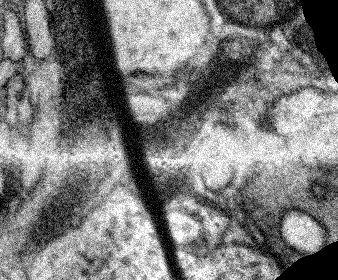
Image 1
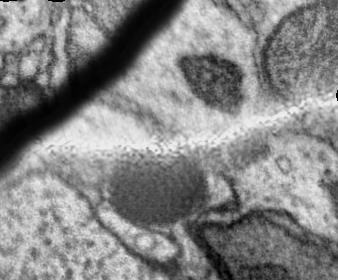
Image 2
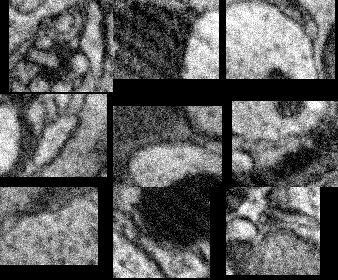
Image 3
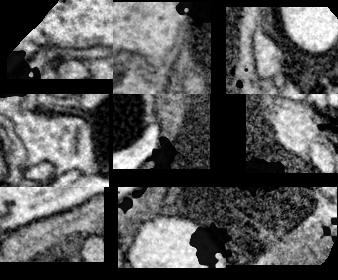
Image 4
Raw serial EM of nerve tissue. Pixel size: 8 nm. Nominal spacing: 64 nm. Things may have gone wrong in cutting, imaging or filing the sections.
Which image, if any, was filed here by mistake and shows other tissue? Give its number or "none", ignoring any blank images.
none

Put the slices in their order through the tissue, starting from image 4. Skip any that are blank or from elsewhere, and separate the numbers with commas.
4, 1, 3, 2

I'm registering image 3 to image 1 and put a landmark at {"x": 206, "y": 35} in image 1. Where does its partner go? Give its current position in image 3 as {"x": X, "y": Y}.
{"x": 313, "y": 115}

